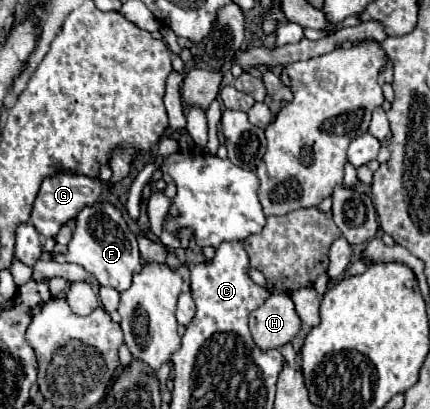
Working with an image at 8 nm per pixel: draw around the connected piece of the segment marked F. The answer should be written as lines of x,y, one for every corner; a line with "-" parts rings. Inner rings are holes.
99,201
93,207
81,209
75,219
73,239
69,243
69,251
65,255
53,254
53,257
43,251
40,259
61,261
61,263
77,263
87,273
91,273
101,287
113,287
119,293
129,289
133,273
141,271
141,257
137,247
137,237
127,227
123,213
107,201

